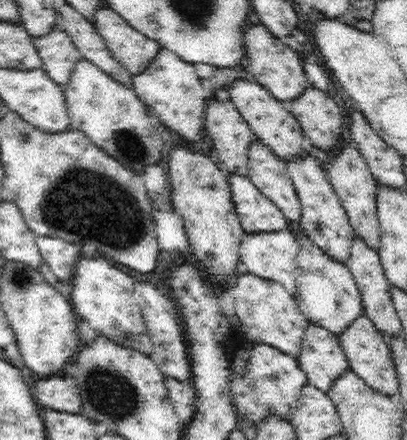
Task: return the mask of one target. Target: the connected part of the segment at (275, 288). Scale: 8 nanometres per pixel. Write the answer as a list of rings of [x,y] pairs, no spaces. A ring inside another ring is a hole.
[[[252,273],[238,277],[230,292],[235,300],[237,328],[245,341],[253,345],[270,345],[287,356],[299,356],[305,329],[308,329],[310,321],[301,313],[295,295],[291,295],[279,281],[266,280]]]

